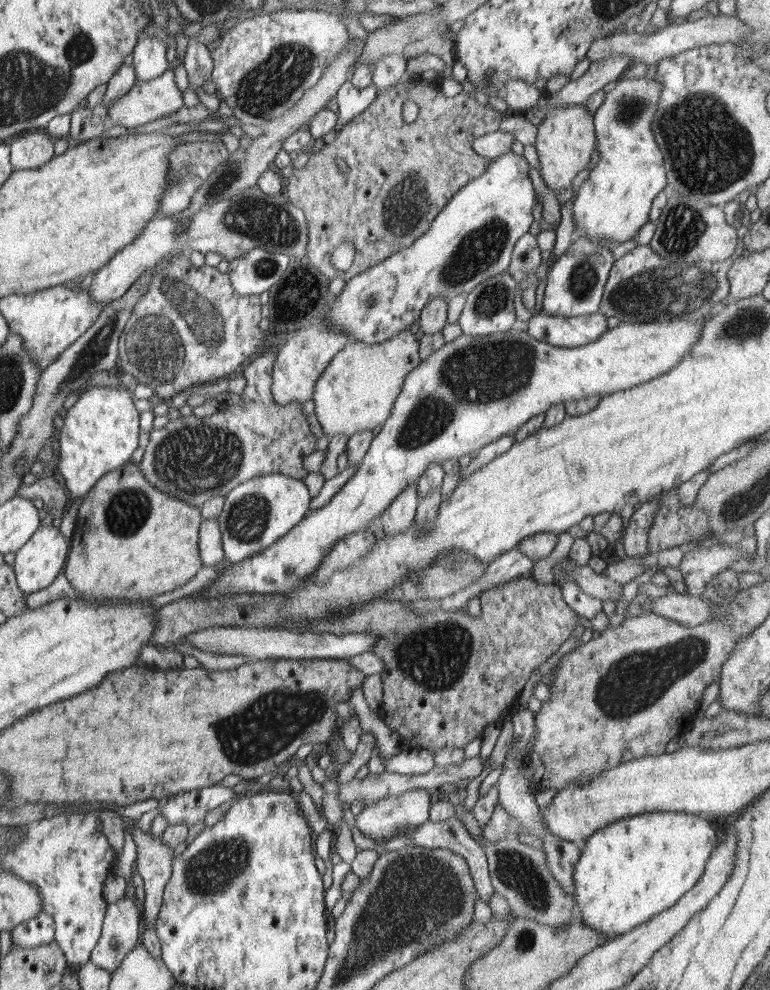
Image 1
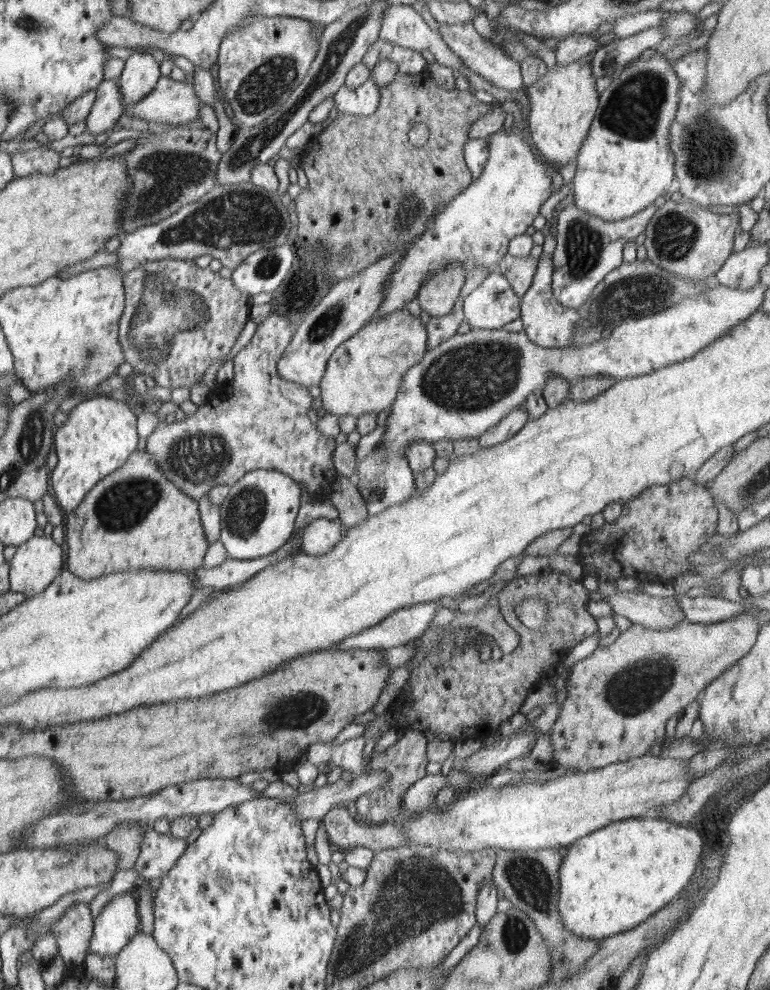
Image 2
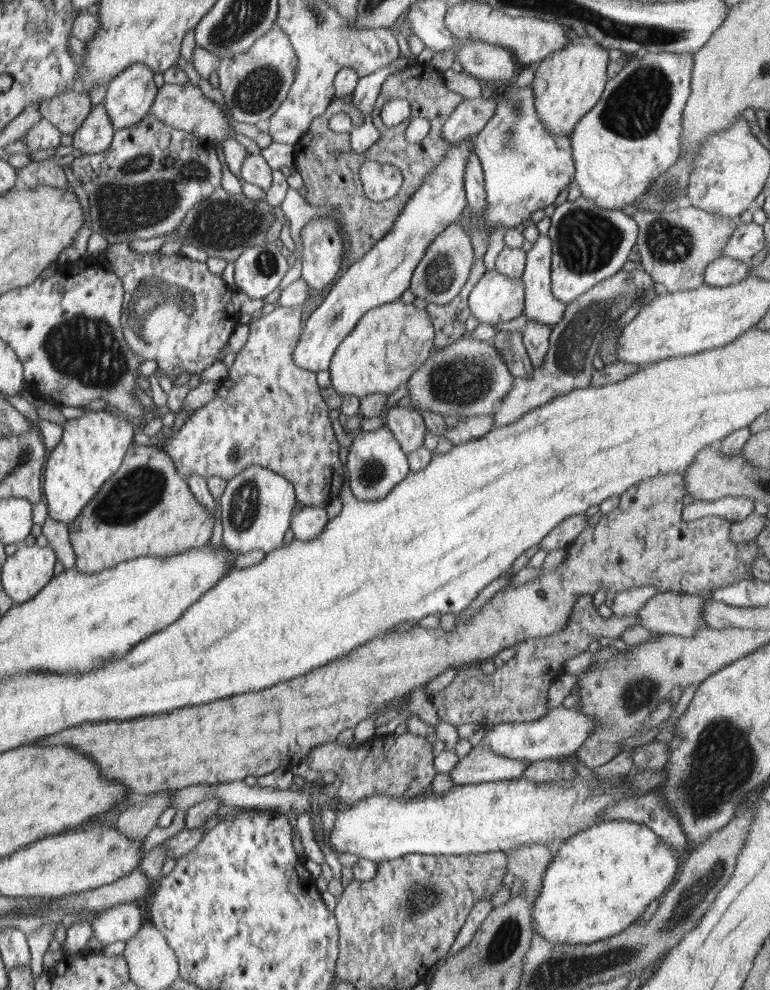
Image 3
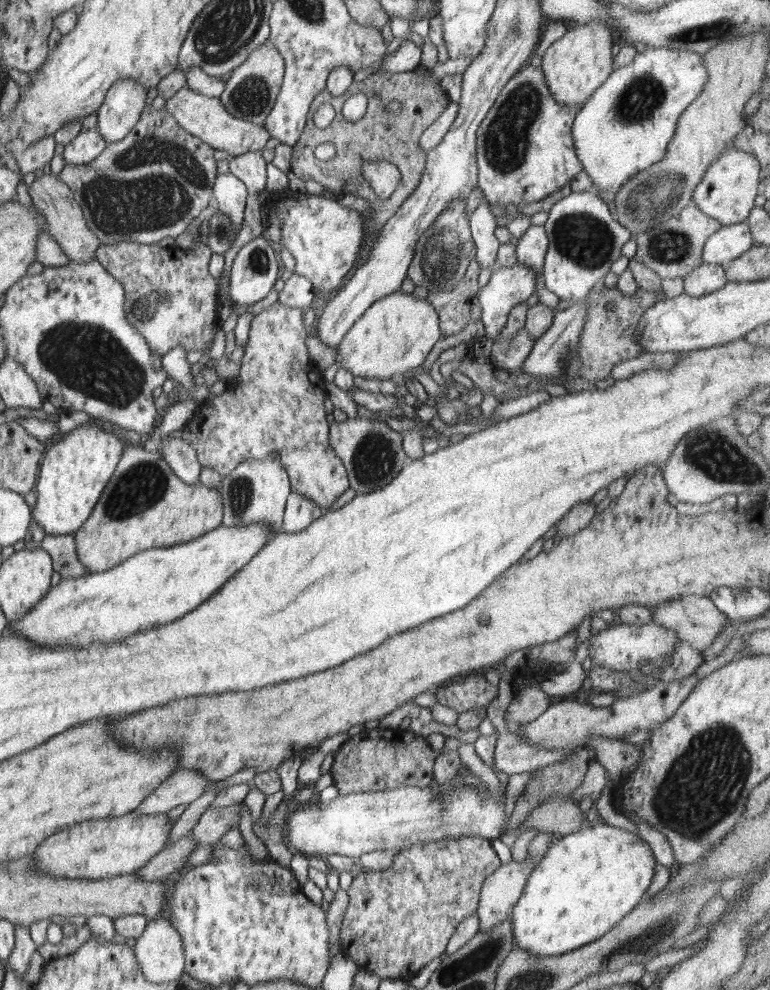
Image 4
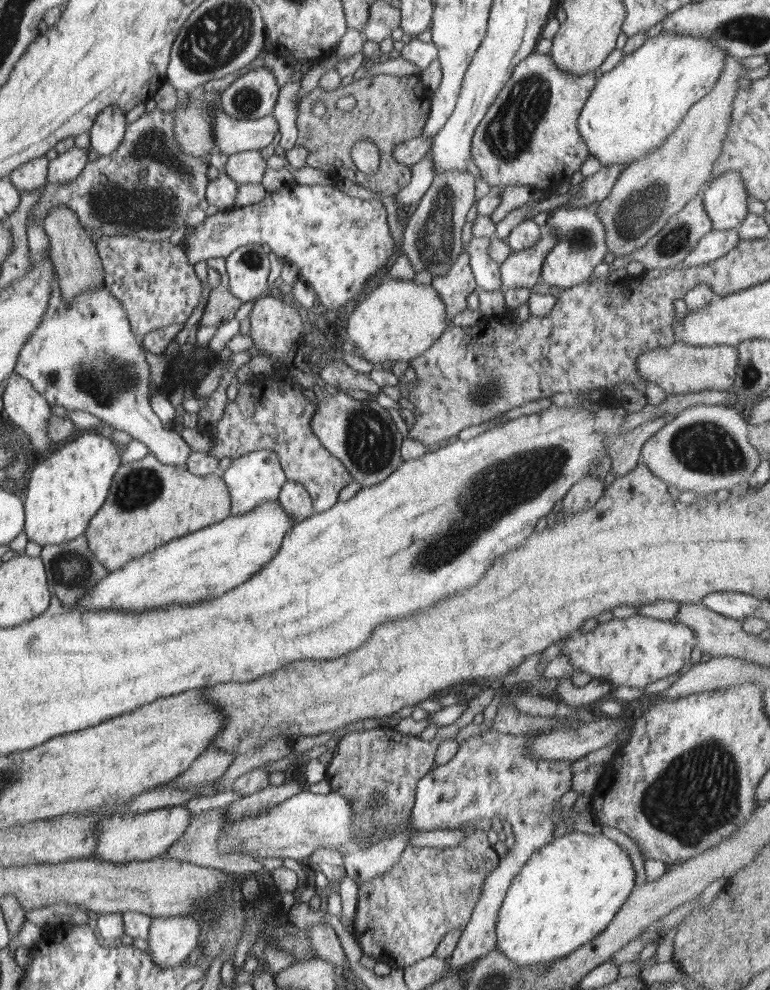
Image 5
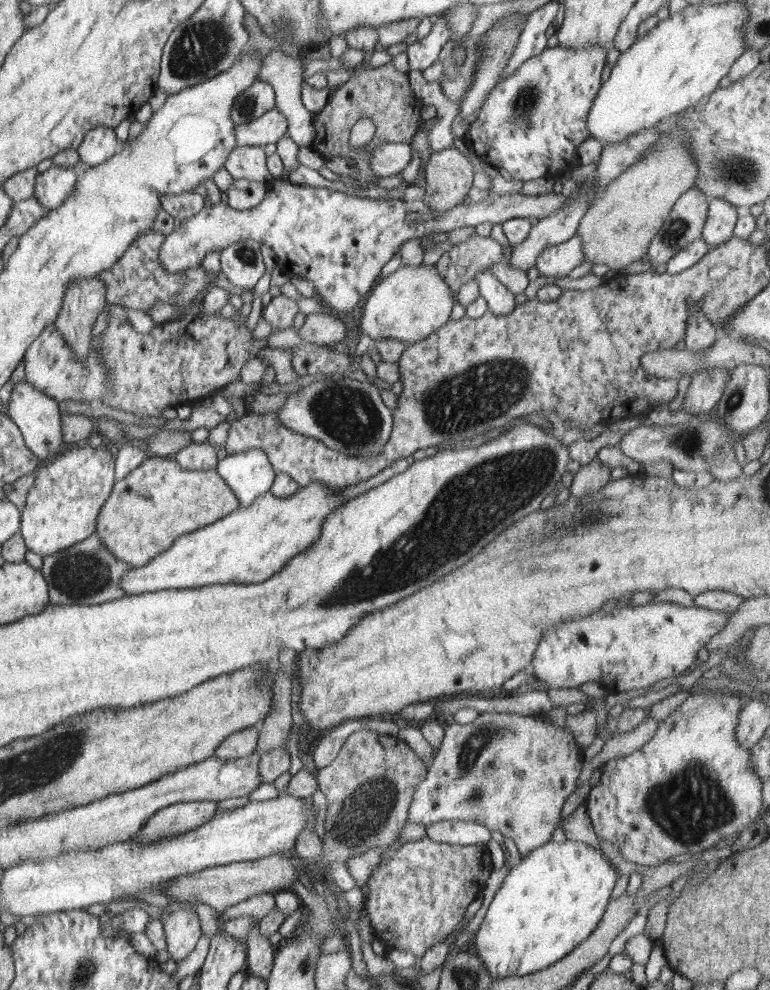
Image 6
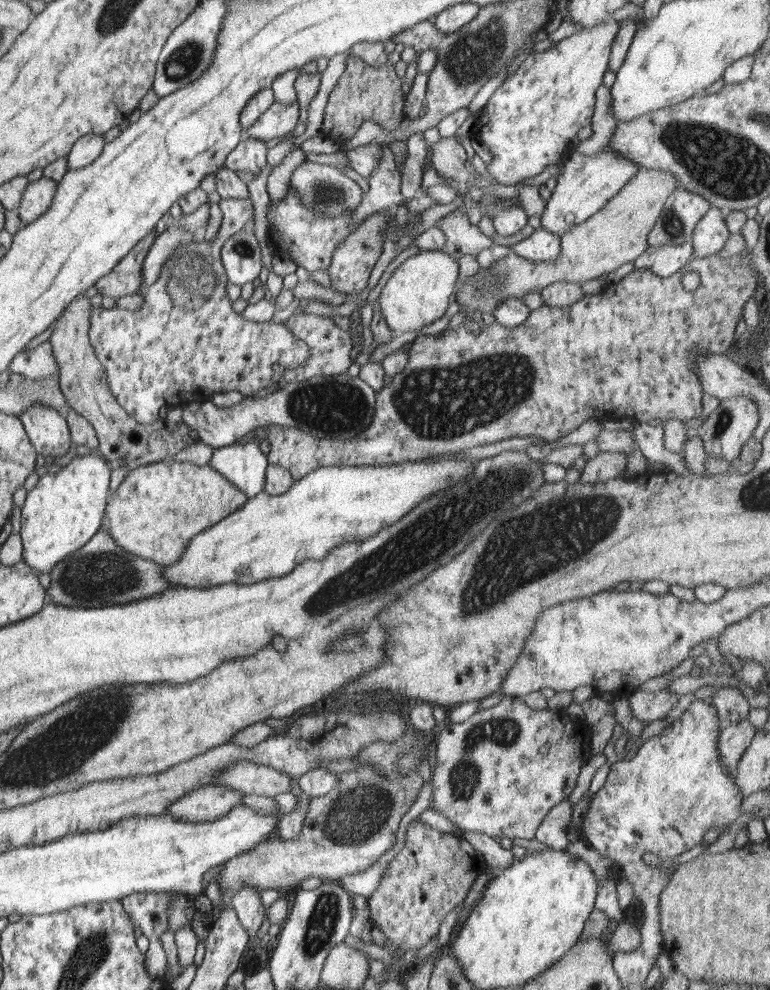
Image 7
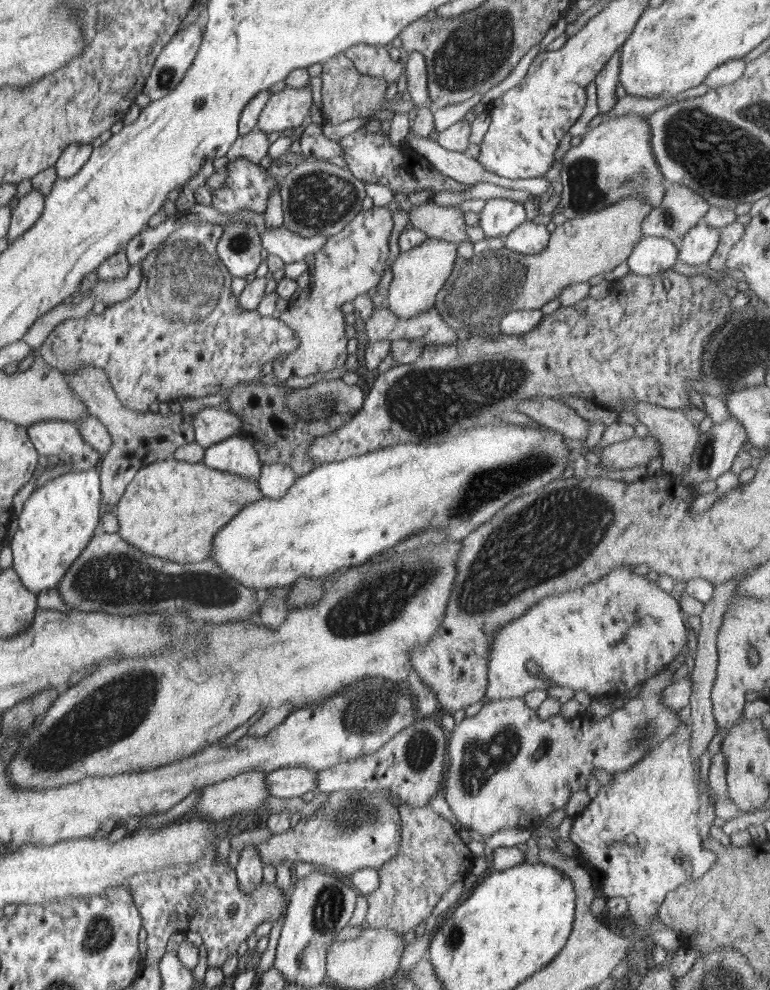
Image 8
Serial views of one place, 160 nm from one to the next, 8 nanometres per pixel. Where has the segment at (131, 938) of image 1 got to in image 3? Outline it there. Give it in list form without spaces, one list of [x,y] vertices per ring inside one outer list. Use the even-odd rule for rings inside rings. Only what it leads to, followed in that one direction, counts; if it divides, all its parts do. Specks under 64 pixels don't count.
[[[128,902],[111,906],[94,915],[91,920],[93,937],[103,946],[114,942],[126,942],[140,930],[142,911],[139,903]]]

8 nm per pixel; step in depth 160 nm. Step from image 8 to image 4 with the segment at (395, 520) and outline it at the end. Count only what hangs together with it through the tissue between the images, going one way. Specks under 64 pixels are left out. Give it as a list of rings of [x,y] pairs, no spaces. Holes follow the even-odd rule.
[[[263,522],[248,526],[220,525],[198,539],[166,548],[150,548],[137,552],[114,568],[88,573],[73,579],[62,579],[40,603],[16,621],[9,622],[6,634],[19,634],[41,646],[84,646],[90,642],[120,642],[143,630],[164,626],[193,611],[217,590],[235,572],[258,554],[270,541],[271,528]]]

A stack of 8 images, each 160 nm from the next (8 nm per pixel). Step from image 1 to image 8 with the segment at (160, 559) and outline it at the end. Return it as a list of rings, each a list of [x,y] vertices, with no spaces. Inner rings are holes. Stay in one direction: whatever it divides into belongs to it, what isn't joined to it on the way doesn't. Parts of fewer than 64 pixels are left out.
[[[168,459],[137,470],[114,508],[119,534],[144,554],[178,564],[197,563],[211,556],[212,540],[247,504],[263,494],[256,479],[214,470],[200,463]]]

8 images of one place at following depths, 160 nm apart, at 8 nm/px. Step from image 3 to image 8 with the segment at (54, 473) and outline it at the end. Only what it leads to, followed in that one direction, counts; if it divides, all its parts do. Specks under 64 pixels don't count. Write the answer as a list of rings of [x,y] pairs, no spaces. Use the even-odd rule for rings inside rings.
[[[98,465],[85,471],[69,471],[52,477],[34,489],[25,501],[10,547],[12,568],[26,588],[41,591],[56,587],[99,530],[103,497],[100,473]]]

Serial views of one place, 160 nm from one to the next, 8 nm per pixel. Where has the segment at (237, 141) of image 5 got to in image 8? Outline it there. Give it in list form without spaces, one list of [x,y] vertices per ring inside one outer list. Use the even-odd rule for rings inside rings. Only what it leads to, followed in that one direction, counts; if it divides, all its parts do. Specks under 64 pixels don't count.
[[[310,84],[304,88],[287,86],[280,92],[271,93],[260,113],[257,129],[267,135],[271,132],[291,133],[298,126],[302,126],[312,105]]]

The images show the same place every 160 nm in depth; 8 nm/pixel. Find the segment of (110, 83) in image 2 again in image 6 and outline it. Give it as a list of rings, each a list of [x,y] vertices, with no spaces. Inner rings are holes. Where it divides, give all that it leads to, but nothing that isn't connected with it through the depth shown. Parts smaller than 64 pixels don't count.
[[[52,164],[46,171],[37,173],[34,197],[48,210],[56,209],[73,193],[76,181],[74,167]]]

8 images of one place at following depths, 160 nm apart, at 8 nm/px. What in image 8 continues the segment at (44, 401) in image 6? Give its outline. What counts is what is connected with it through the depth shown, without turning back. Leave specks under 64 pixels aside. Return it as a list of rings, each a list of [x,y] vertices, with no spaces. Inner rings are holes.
[[[45,420],[28,427],[29,439],[43,455],[59,456],[61,462],[72,462],[71,471],[85,471],[100,465],[102,455],[80,434],[75,422]]]

